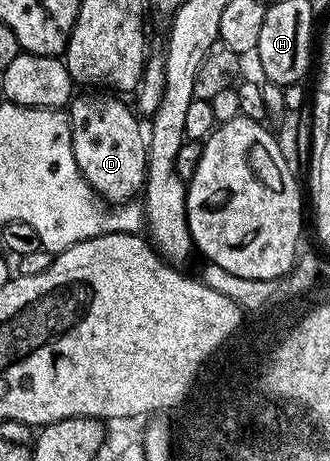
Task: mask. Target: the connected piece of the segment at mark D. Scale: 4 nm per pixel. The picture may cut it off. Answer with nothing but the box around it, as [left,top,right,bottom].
[67,93,148,204]

